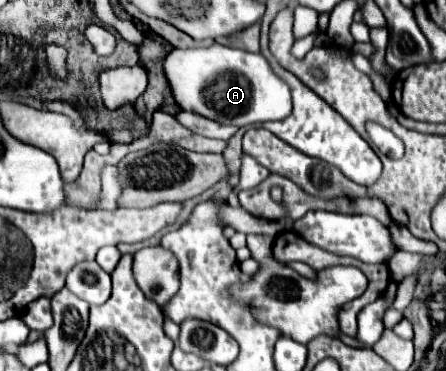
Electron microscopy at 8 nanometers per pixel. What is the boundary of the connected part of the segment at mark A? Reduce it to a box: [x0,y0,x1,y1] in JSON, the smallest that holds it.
[164,43,292,127]

